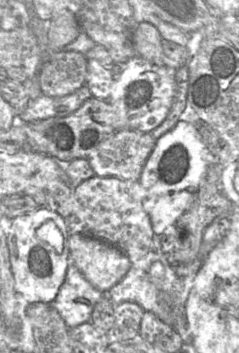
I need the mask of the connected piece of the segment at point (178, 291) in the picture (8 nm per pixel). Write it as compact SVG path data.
M154 234L148 252L131 264L126 275L107 292L114 305L134 302L144 311L154 313L161 321L172 327L173 308L186 307L186 302L204 258L214 248L216 242L202 243L200 256L188 264L171 265L161 249L161 235Z

